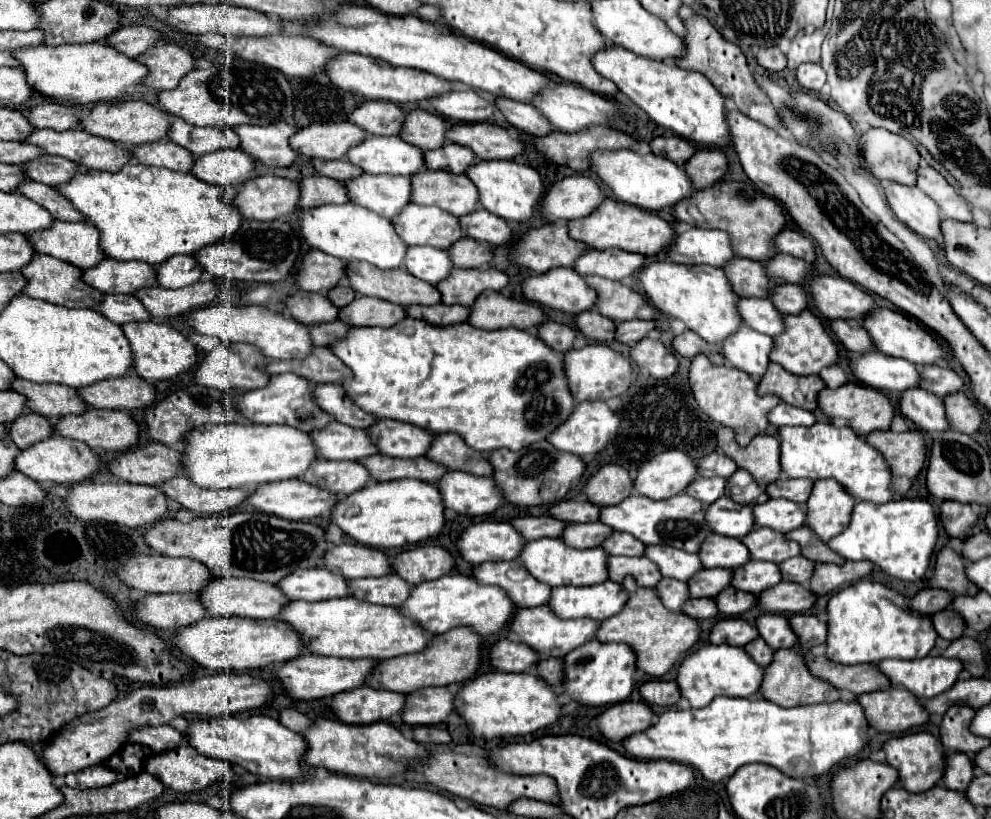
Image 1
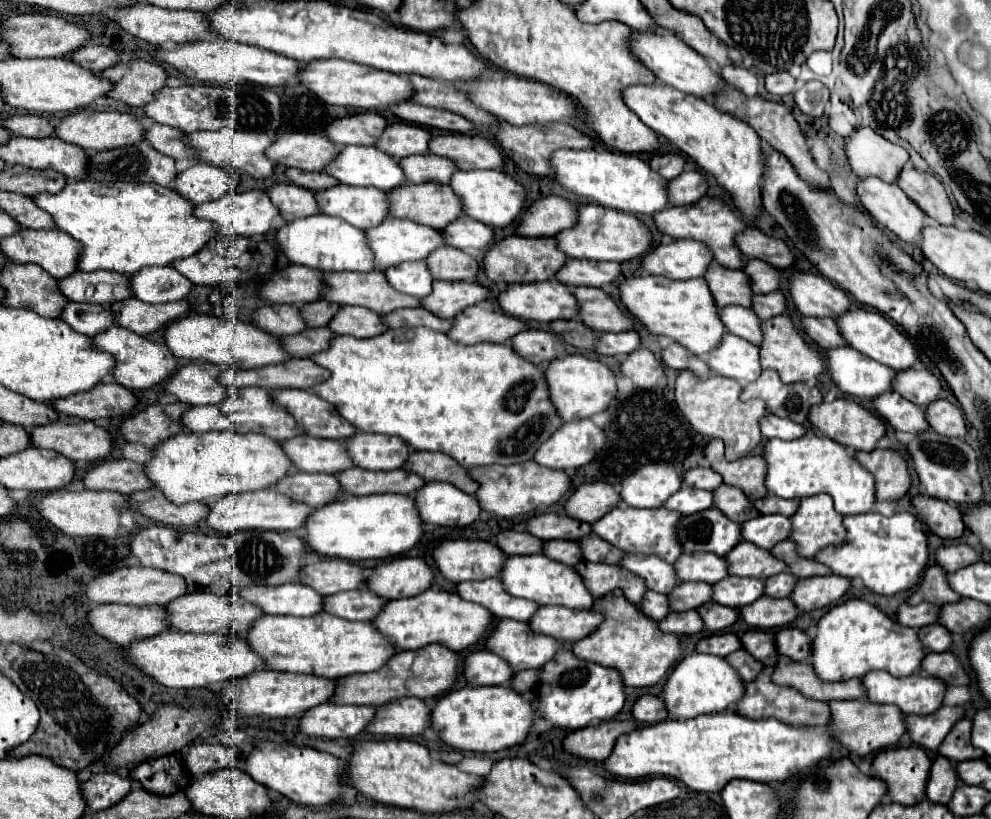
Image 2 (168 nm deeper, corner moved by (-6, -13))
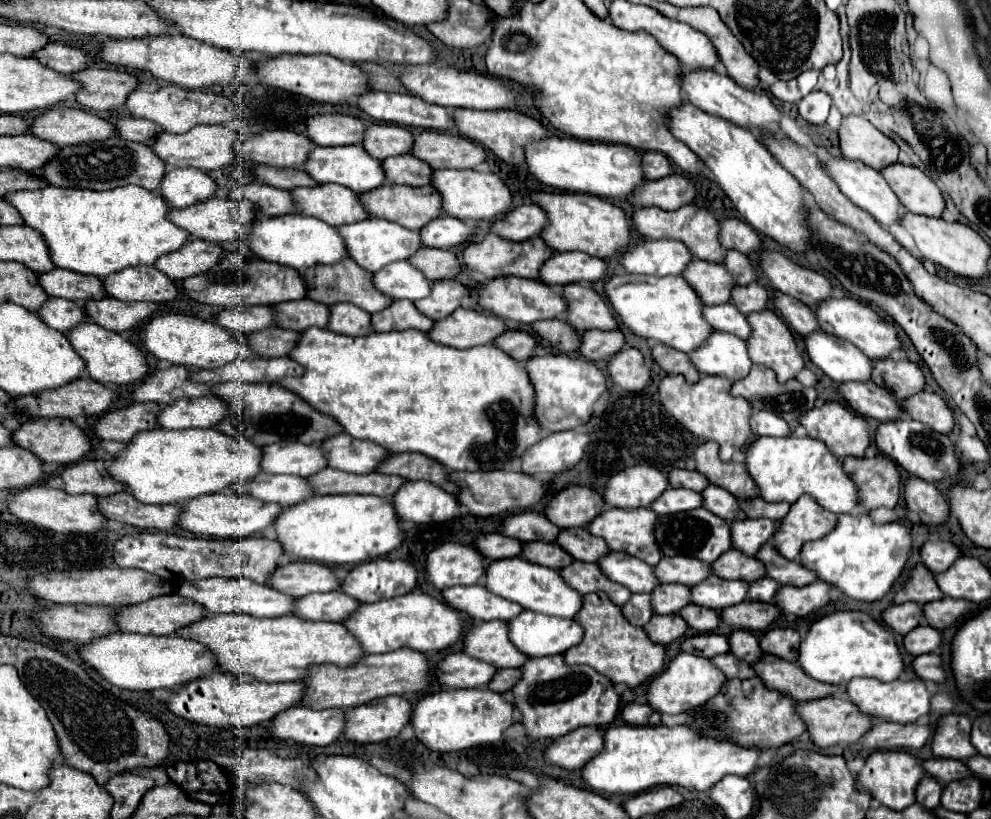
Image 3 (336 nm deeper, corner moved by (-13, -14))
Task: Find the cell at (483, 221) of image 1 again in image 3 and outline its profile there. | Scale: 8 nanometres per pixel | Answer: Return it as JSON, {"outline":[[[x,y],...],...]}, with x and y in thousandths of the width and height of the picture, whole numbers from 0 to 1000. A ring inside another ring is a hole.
{"outline":[[[444,263],[424,280],[424,292],[428,292],[428,302],[454,304],[458,299],[472,297],[476,284],[478,280],[472,272],[454,263]]]}

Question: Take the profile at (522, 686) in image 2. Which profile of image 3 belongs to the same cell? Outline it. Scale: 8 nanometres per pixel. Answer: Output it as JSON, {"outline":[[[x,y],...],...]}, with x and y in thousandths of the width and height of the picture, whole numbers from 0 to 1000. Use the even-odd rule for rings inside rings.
{"outline":[[[503,817],[490,839],[501,846],[511,846],[519,839],[523,829],[525,829],[525,817]]]}

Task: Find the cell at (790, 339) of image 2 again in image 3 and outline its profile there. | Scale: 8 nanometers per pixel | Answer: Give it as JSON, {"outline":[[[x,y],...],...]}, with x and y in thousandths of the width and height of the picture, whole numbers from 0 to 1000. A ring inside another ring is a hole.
{"outline":[[[771,377],[771,380],[761,380],[759,385],[753,385],[757,399],[759,399],[759,409],[753,414],[755,419],[755,433],[759,438],[759,443],[763,446],[771,446],[771,448],[777,448],[781,451],[783,460],[785,460],[785,468],[793,468],[795,463],[803,460],[803,455],[811,448],[811,441],[809,441],[809,429],[805,426],[797,402],[793,399],[793,394],[777,377]]]}

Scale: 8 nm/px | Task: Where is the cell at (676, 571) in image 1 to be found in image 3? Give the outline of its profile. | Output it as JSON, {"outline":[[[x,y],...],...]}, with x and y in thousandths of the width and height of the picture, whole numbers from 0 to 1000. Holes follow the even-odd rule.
{"outline":[[[616,673],[605,680],[601,690],[609,697],[609,702],[614,702],[614,707],[634,717],[638,724],[656,724],[664,714],[660,695],[638,678]]]}

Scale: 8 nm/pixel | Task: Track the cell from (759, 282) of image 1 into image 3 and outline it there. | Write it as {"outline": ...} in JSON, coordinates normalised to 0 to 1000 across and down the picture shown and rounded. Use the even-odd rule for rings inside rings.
{"outline":[[[698,316],[698,321],[694,321],[694,326],[690,328],[688,338],[704,358],[710,372],[735,370],[737,355],[743,348],[731,324],[714,321],[708,316]]]}

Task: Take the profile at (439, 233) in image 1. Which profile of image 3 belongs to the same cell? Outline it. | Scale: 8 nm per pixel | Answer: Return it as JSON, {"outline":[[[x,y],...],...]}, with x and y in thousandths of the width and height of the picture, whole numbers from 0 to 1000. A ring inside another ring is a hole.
{"outline":[[[371,265],[363,272],[343,275],[343,277],[339,277],[339,282],[351,302],[351,314],[355,314],[363,326],[367,326],[369,331],[375,331],[375,333],[385,328],[392,321],[412,316],[426,302],[422,282],[414,282],[414,280],[404,277],[396,270],[387,270],[387,267],[379,267],[379,265]]]}

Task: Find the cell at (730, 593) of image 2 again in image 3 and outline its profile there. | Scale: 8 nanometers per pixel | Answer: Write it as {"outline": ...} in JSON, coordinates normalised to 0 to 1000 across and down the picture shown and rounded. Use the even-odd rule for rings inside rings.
{"outline":[[[723,702],[698,717],[698,736],[720,746],[749,736],[751,731],[755,731],[753,726],[755,726],[753,709],[733,709]]]}

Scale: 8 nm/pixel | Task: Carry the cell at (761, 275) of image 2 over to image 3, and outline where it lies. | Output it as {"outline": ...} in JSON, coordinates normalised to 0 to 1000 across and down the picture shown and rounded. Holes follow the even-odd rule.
{"outline":[[[733,306],[729,324],[735,326],[735,331],[739,331],[739,336],[743,336],[745,348],[755,348],[755,346],[763,343],[763,331],[761,331],[759,319],[747,306]]]}

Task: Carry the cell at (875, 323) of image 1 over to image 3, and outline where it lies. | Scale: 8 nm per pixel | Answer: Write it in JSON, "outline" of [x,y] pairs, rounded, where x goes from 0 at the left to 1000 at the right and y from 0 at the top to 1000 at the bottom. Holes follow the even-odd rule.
{"outline":[[[838,363],[838,365],[834,365],[834,370],[825,372],[821,382],[823,382],[827,402],[858,416],[868,429],[872,429],[872,433],[876,433],[876,438],[880,438],[880,441],[894,438],[902,426],[908,426],[908,416],[904,411],[902,397],[896,394],[894,389],[886,387],[884,380],[880,380],[876,372],[868,370],[862,363]]]}

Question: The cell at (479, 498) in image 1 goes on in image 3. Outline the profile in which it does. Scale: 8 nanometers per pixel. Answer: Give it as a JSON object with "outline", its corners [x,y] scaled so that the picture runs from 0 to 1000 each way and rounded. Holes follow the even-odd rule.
{"outline":[[[410,587],[396,607],[400,629],[416,639],[454,636],[464,626],[464,614],[458,604],[428,587]]]}

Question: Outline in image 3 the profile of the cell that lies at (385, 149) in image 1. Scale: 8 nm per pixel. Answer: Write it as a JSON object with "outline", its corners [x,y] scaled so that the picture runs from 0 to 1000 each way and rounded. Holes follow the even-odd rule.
{"outline":[[[349,177],[349,179],[319,179],[311,197],[307,199],[307,206],[311,214],[319,219],[319,223],[341,223],[347,226],[359,236],[369,236],[387,223],[387,209],[385,199],[375,194],[363,177]]]}

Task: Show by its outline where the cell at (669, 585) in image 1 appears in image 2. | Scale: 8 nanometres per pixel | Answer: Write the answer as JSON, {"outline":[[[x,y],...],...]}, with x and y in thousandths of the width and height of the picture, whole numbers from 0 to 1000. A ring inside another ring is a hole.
{"outline":[[[655,720],[655,723],[651,725],[651,730],[649,730],[649,735],[647,735],[647,745],[649,745],[655,755],[659,755],[659,757],[663,757],[663,759],[667,759],[669,755],[673,755],[675,747],[679,747],[677,740],[675,740],[675,728],[673,728],[673,725],[663,725],[663,723],[659,723],[659,720]]]}

